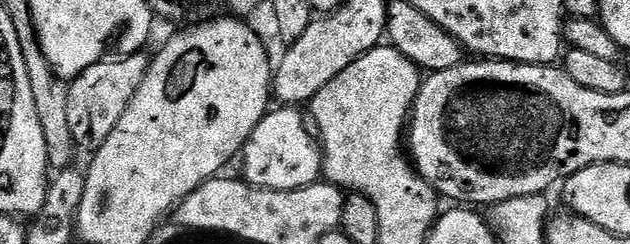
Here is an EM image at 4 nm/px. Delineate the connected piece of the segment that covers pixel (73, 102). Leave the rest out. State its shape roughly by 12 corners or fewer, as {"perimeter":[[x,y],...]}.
{"perimeter":[[149,58],[100,60],[70,81],[67,122],[77,150],[118,127]]}

